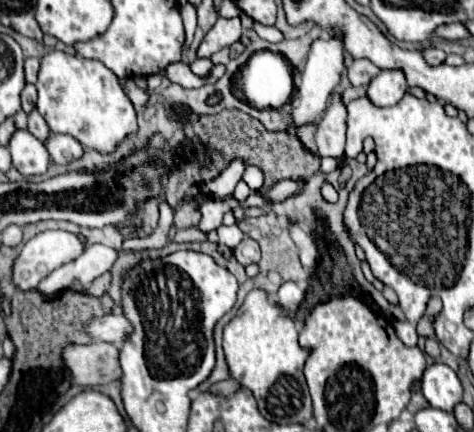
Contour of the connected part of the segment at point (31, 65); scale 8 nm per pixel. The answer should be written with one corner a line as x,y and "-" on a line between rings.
25,58
25,80
35,84
39,72
39,60
37,58

